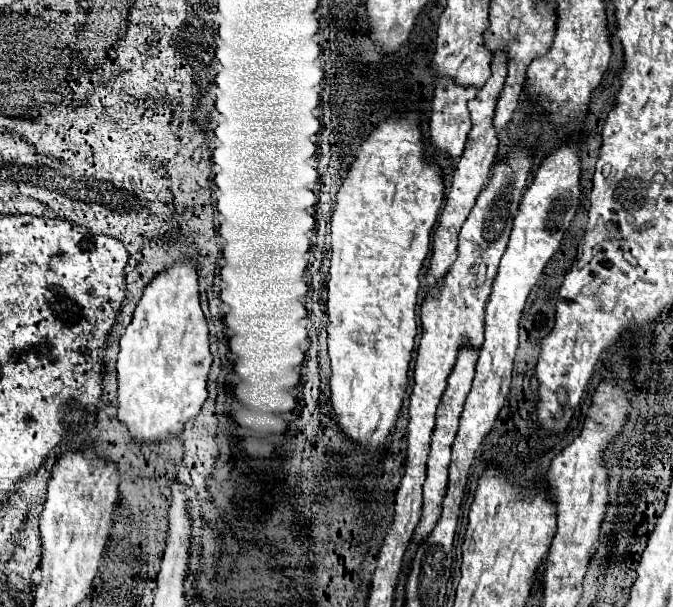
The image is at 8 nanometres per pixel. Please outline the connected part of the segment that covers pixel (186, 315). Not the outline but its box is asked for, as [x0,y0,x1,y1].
[119,260,213,442]

